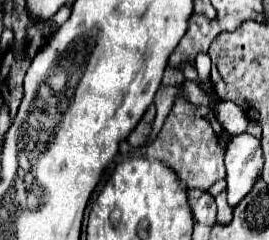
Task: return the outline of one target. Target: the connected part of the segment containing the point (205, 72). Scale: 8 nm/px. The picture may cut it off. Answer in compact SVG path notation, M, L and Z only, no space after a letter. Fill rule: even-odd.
M199 52L199 56L195 58L195 68L197 68L201 80L207 80L207 78L209 78L209 72L211 72L211 60L209 60L207 52Z

